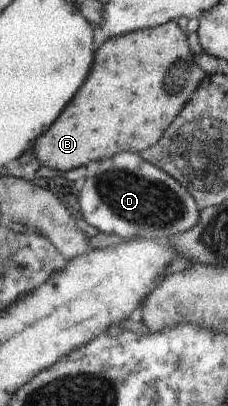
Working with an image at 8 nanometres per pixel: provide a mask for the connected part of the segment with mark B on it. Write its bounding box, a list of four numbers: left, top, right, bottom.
[31,21,208,172]

